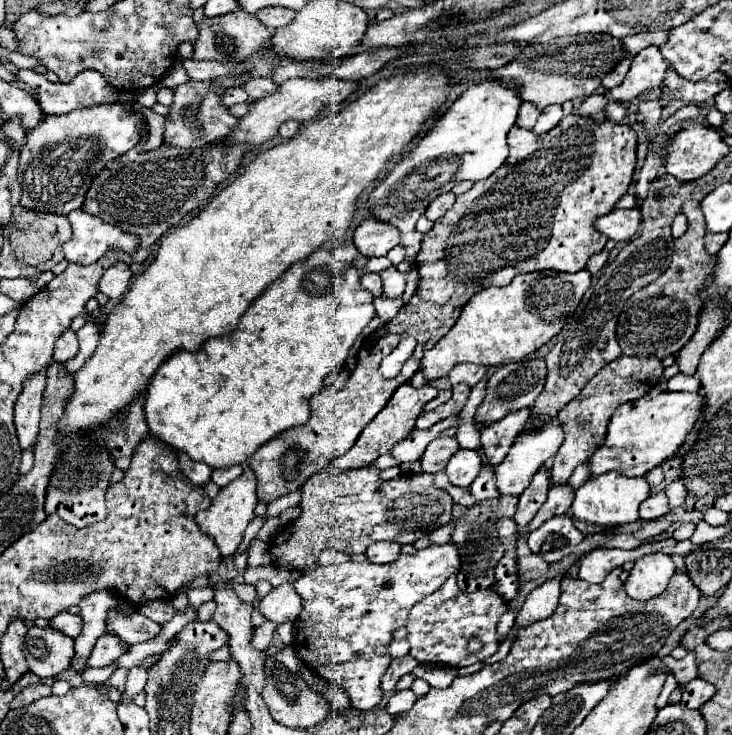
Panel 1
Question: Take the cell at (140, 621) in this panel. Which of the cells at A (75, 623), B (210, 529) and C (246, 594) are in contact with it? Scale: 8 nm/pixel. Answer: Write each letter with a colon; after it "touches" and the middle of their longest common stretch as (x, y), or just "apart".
A: apart
B: apart
C: apart

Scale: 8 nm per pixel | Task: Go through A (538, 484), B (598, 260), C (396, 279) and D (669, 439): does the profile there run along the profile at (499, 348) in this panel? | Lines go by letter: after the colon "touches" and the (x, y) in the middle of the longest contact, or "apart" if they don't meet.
A: apart
B: touches (589, 273)
C: apart
D: apart

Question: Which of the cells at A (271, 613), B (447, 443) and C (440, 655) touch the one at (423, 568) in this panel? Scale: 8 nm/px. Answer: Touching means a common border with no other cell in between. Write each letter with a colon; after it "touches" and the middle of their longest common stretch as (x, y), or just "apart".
A: touches (301, 598)
B: apart
C: touches (426, 596)

